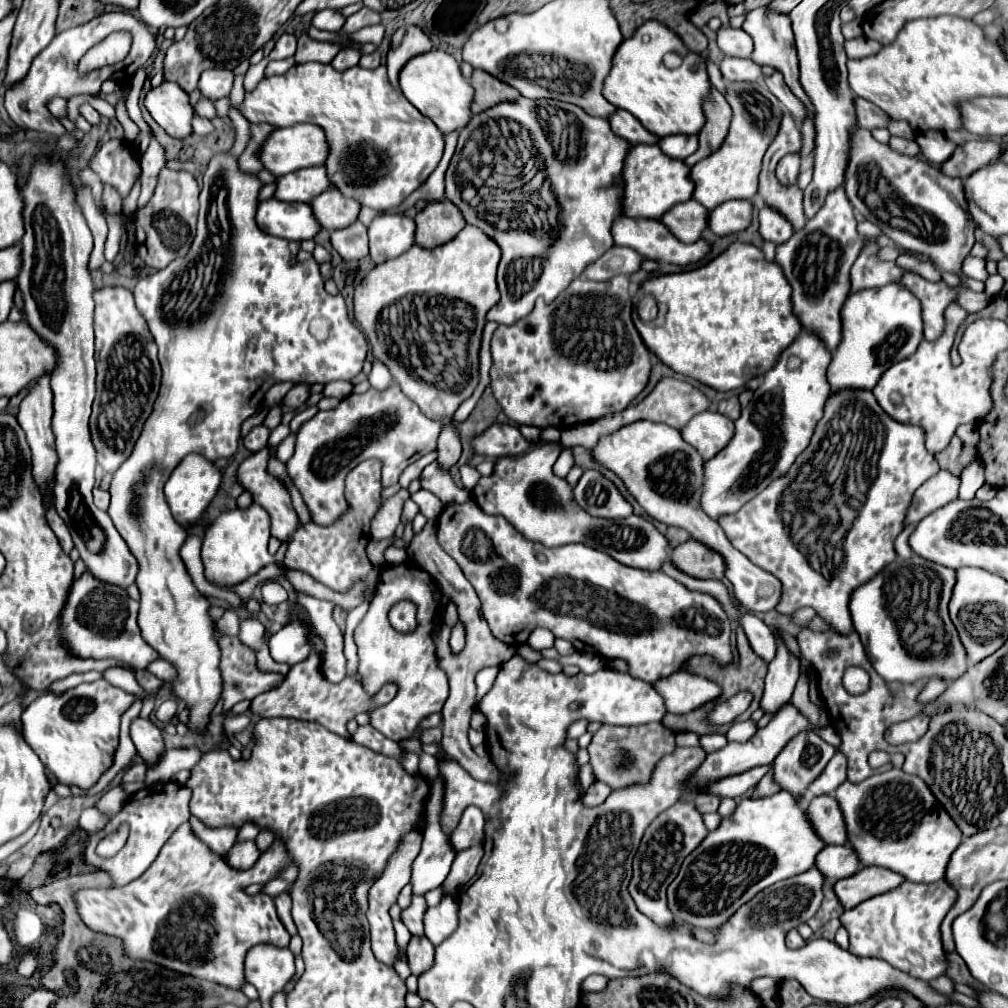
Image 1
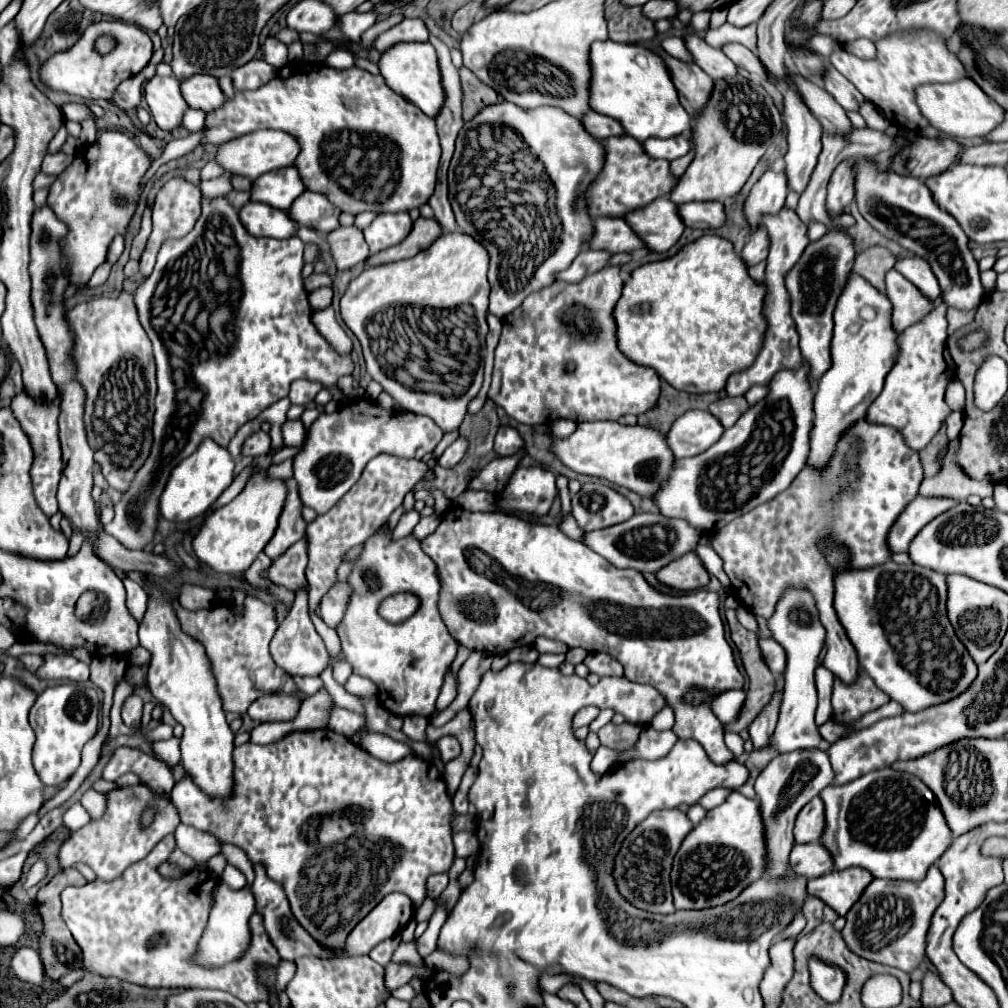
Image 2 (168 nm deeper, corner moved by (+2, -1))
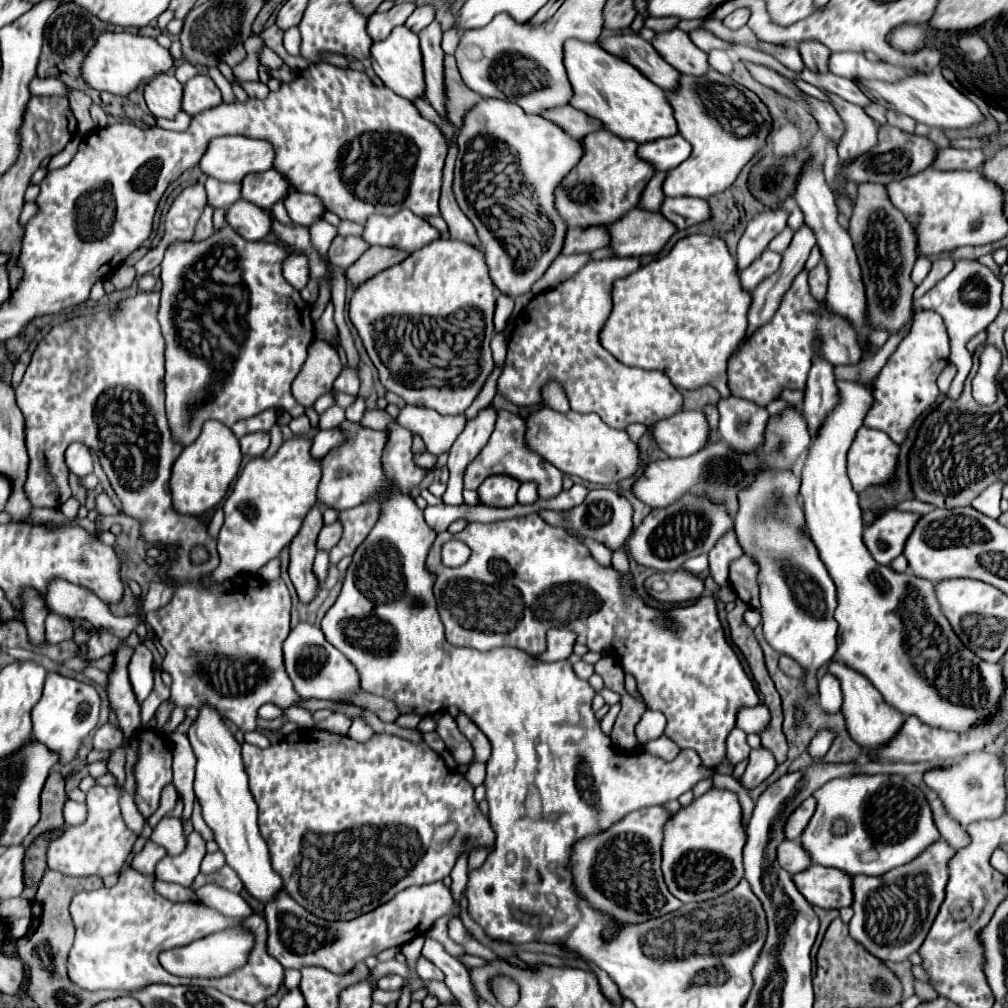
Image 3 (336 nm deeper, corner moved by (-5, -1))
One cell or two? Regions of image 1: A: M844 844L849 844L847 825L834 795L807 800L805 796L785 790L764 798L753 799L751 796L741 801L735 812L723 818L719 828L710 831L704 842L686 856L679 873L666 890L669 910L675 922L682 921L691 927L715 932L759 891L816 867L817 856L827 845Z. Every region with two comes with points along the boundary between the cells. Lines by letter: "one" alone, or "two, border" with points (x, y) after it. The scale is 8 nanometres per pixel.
A: two, border (807, 800), (805, 808), (808, 819), (816, 833), (827, 844)

